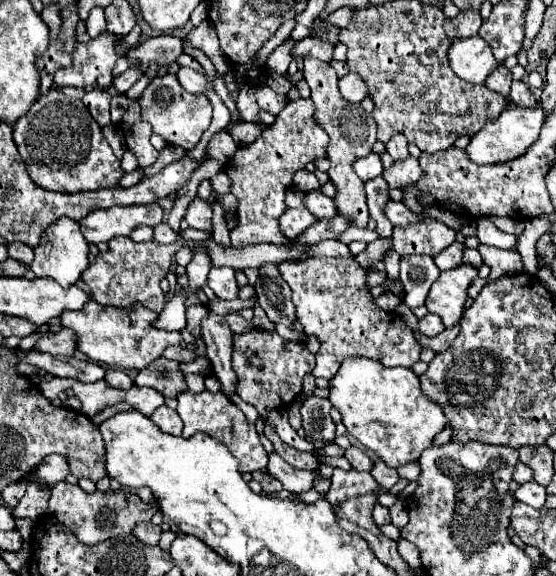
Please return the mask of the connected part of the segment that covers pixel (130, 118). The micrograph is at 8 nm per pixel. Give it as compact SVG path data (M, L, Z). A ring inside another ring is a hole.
M132 102L128 106L128 112L124 114L120 128L124 130L124 140L126 140L128 150L138 158L138 166L146 168L154 164L158 158L158 150L150 144L152 128L148 122L142 122L138 102Z

